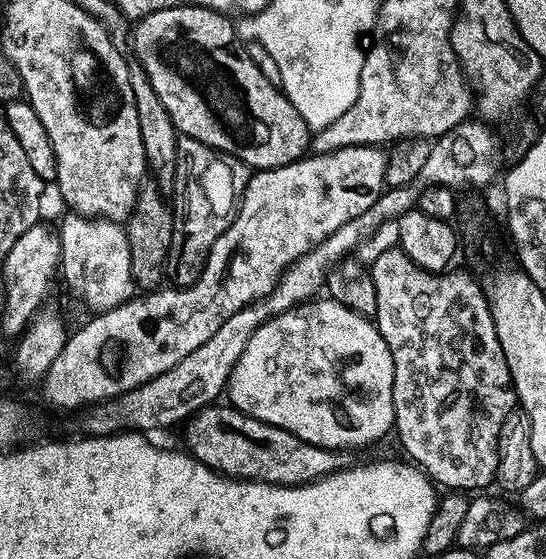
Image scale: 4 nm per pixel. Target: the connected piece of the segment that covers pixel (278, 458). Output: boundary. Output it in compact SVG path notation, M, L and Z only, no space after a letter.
M220 406L204 407L187 420L183 428L183 446L187 454L202 461L211 471L219 471L229 479L253 479L259 483L300 487L303 483L313 483L324 475L333 475L345 466L345 456L339 451L310 445L294 437L294 433L266 425L266 421L258 421L234 406Z

